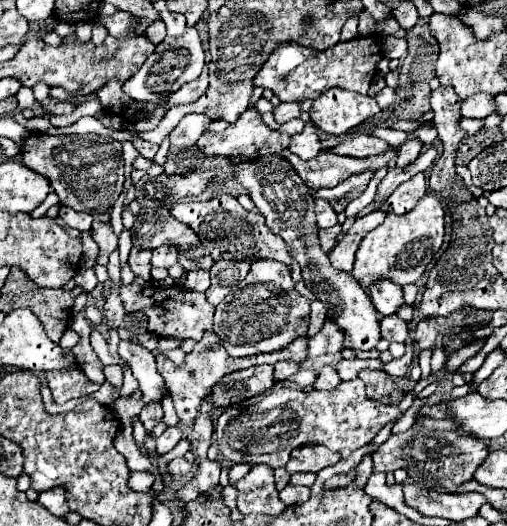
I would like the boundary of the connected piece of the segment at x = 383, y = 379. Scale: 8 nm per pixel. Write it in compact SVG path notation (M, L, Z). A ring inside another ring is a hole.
M363 369L359 371L359 379L365 383L367 397L375 399L385 405L399 405L405 391L389 377L385 371L373 371L373 369Z

